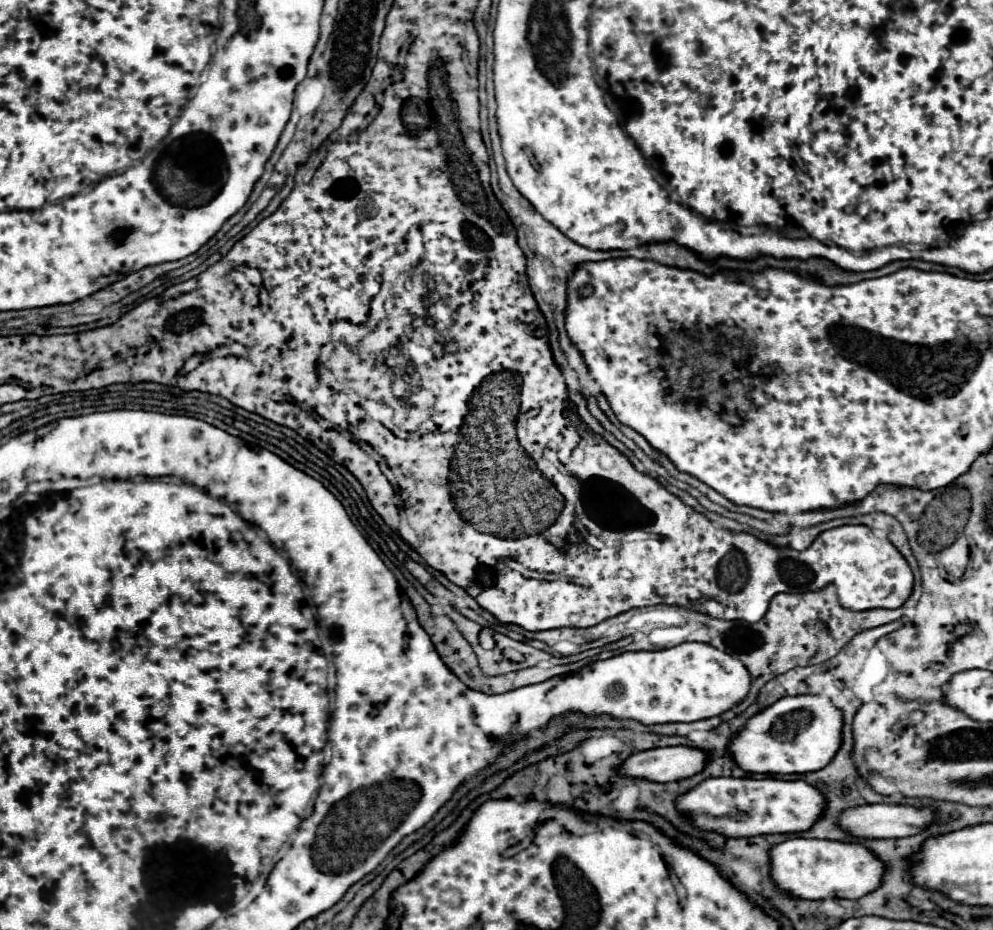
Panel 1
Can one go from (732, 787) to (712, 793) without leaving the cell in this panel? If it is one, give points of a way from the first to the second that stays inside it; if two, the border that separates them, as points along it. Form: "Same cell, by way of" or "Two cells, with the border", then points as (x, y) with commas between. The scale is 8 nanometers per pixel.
Same cell, by way of (719, 782)

